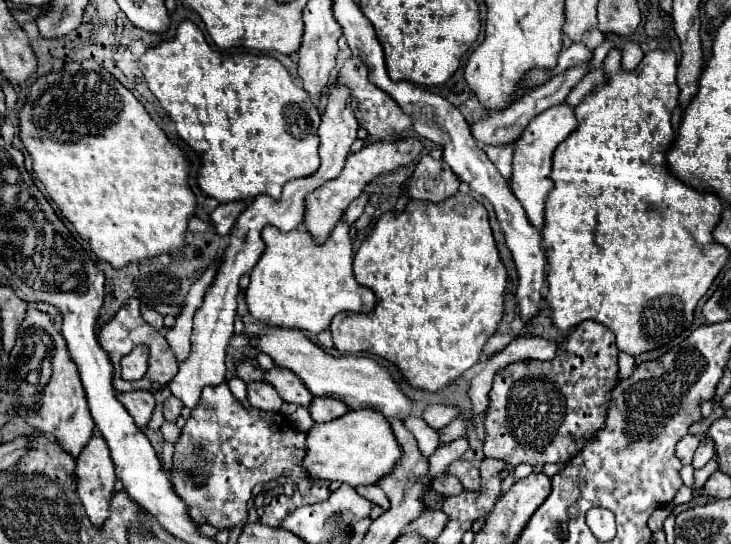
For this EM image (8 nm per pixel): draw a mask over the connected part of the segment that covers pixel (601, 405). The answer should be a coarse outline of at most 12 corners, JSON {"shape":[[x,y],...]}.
{"shape":[[614,334],[494,376],[484,456],[566,464],[604,426]]}

